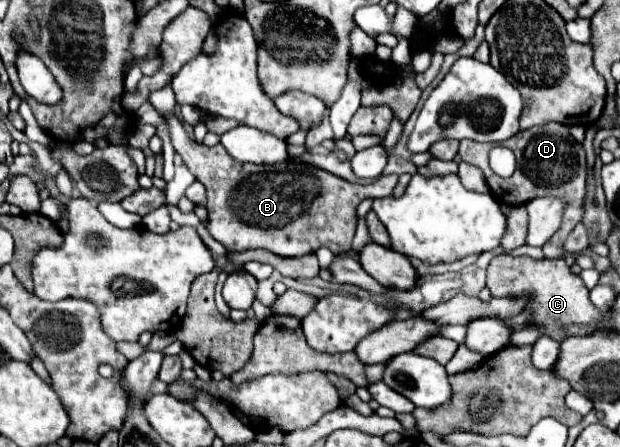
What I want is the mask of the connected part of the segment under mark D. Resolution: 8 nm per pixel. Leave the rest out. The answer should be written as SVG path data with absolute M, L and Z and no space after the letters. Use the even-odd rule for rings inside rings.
M546 123L542 127L530 127L526 131L518 131L518 135L506 139L506 143L504 143L504 147L508 147L516 155L516 161L518 161L516 173L508 179L502 179L496 173L492 173L492 169L488 165L488 153L492 147L496 147L496 145L494 143L474 143L470 139L464 139L464 141L460 141L458 153L460 153L462 161L476 165L484 171L490 193L498 203L522 205L534 197L546 197L546 195L558 195L564 201L568 201L568 209L564 211L562 227L542 247L544 257L548 257L548 259L564 257L566 255L566 249L564 249L566 237L576 227L576 223L582 221L582 213L584 213L582 211L582 201L584 201L584 193L586 193L584 147L568 133L568 127L562 123Z

